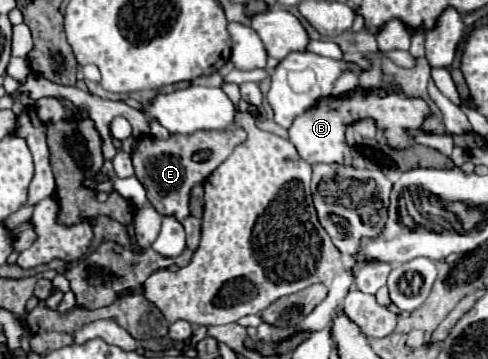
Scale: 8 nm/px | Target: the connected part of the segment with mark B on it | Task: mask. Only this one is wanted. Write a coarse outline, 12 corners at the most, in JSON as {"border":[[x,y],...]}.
{"border":[[356,90],[312,106],[290,142],[308,162],[342,162],[348,124],[374,118],[390,146],[412,146],[428,104]]}

